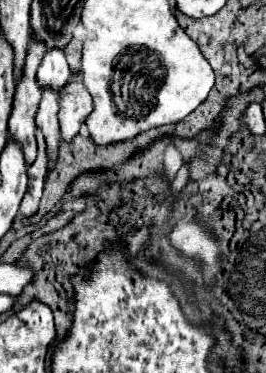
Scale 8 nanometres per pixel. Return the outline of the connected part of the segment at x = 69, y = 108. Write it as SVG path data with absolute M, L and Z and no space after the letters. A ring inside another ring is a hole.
M72 75L68 87L64 87L64 95L60 95L60 129L62 141L72 141L80 127L84 125L86 117L92 113L92 99L82 85L82 75Z

